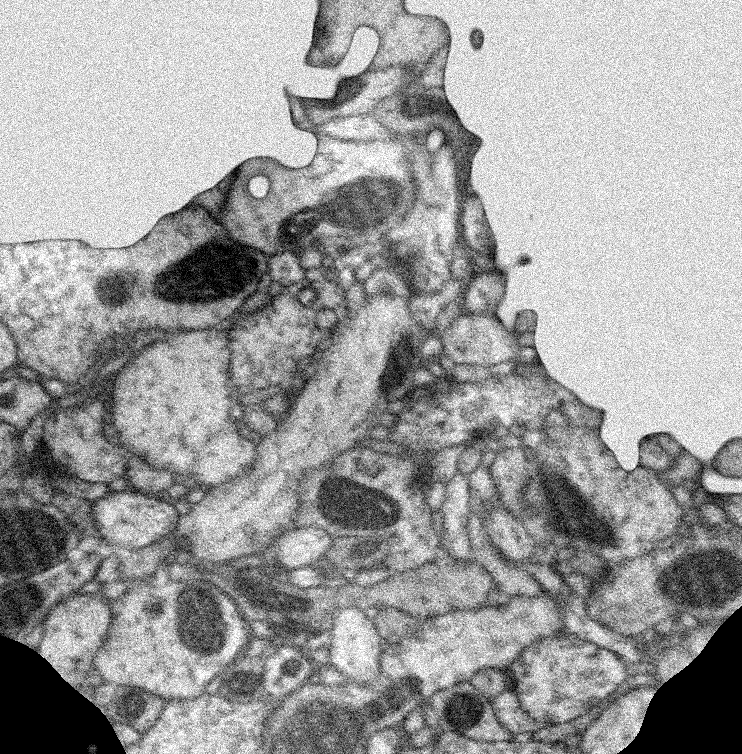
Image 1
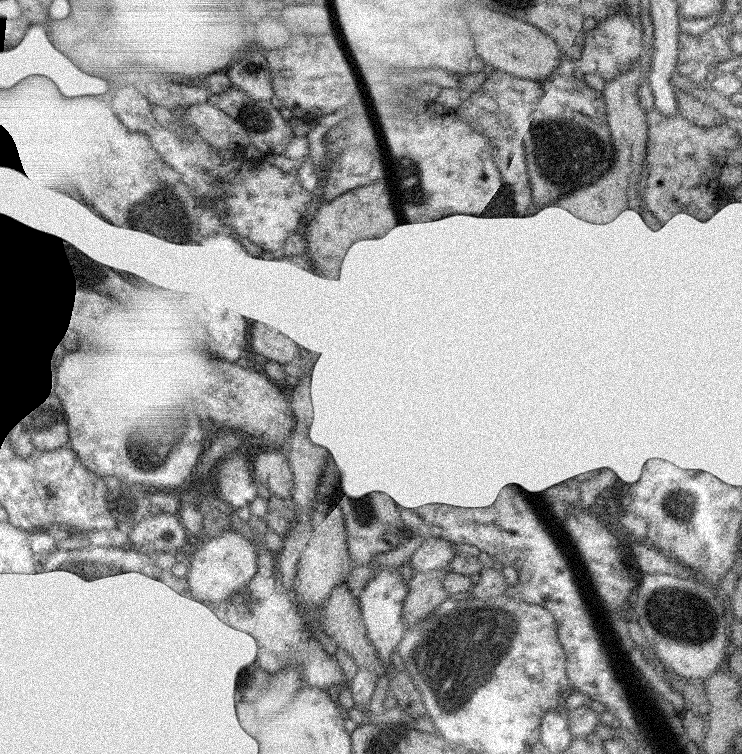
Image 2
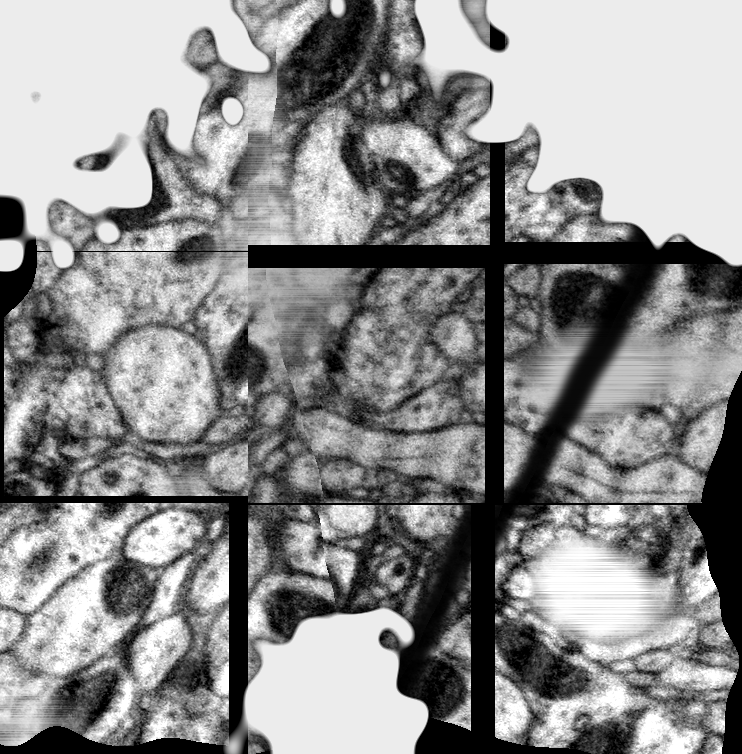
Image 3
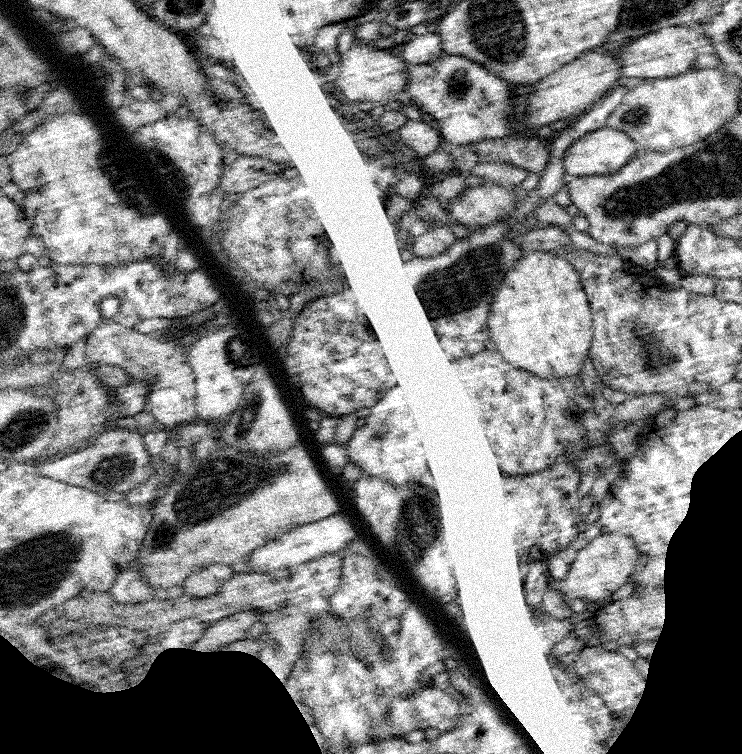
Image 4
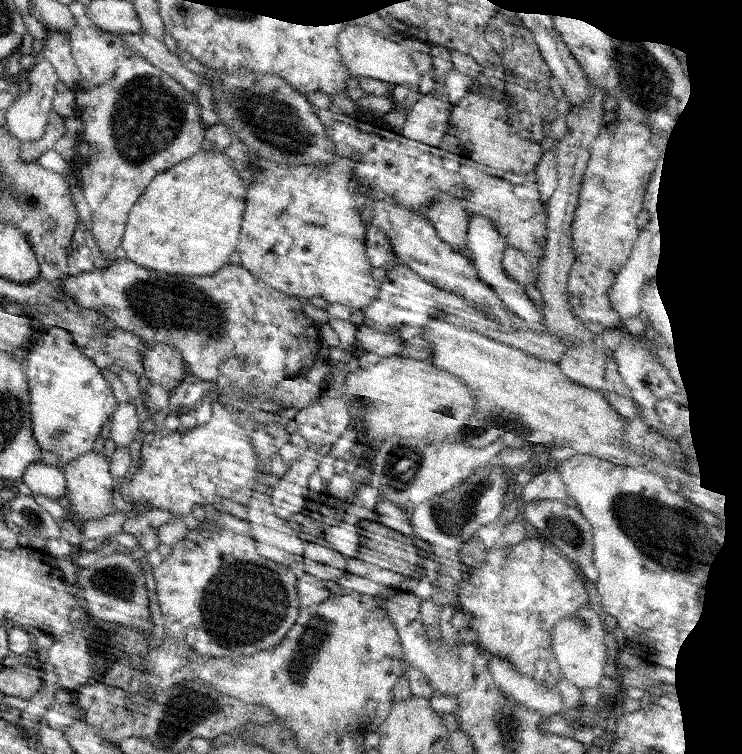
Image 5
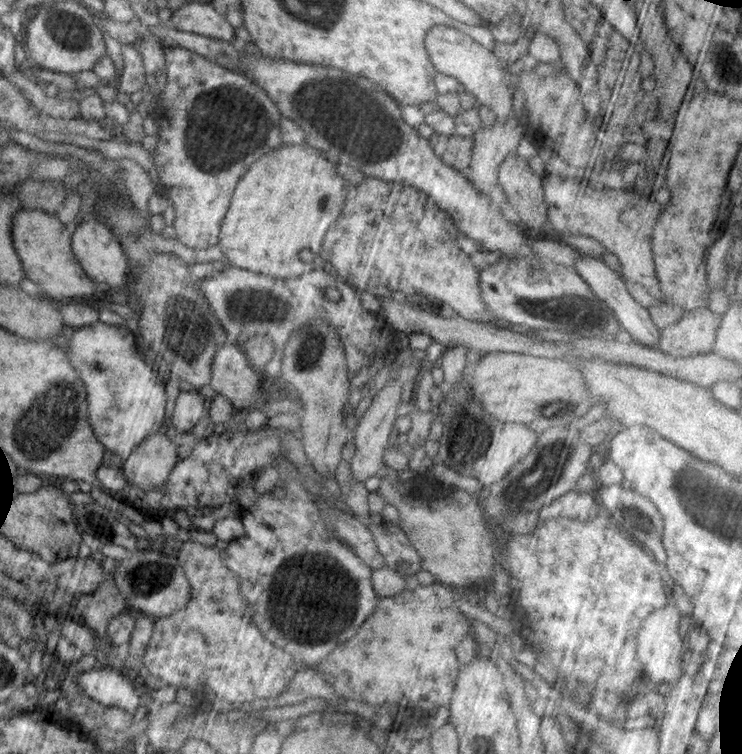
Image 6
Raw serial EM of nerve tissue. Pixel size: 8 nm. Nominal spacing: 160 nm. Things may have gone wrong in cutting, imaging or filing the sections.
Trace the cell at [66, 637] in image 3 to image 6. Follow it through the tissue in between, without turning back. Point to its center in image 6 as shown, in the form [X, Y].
[44, 244]

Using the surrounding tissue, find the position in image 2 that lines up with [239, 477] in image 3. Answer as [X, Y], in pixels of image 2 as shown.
[280, 356]

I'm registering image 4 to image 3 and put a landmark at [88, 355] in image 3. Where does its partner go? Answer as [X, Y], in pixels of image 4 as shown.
[587, 356]

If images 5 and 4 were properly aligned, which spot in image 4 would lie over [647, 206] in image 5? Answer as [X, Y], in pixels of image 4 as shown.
[319, 730]

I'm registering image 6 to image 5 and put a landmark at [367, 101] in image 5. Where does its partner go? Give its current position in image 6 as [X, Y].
[448, 99]

